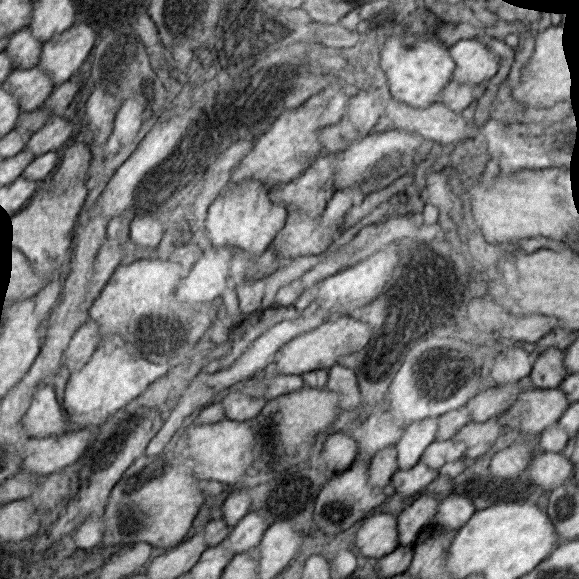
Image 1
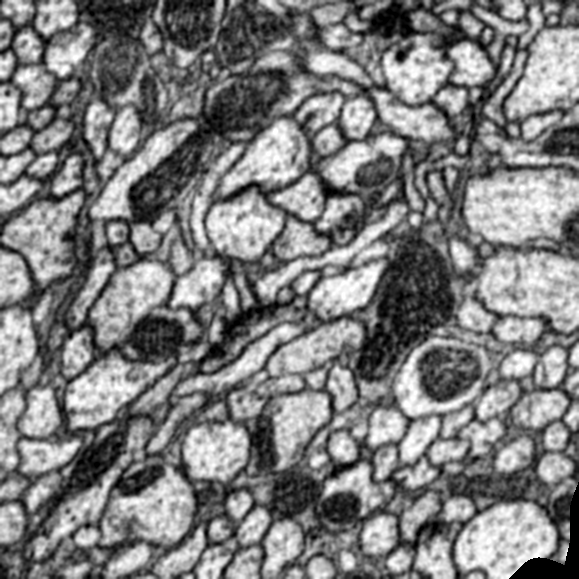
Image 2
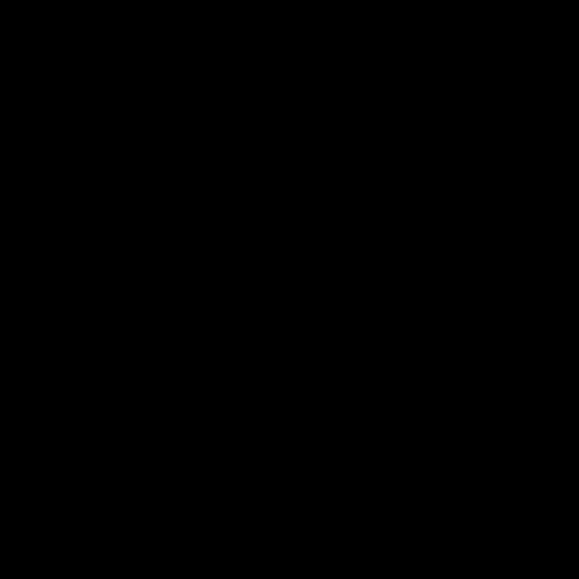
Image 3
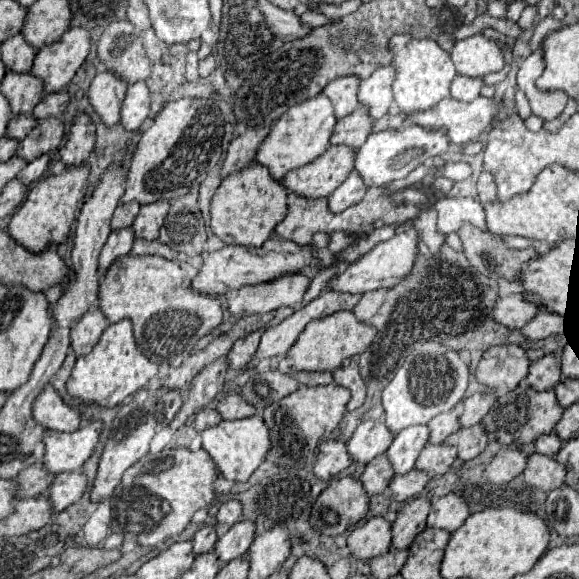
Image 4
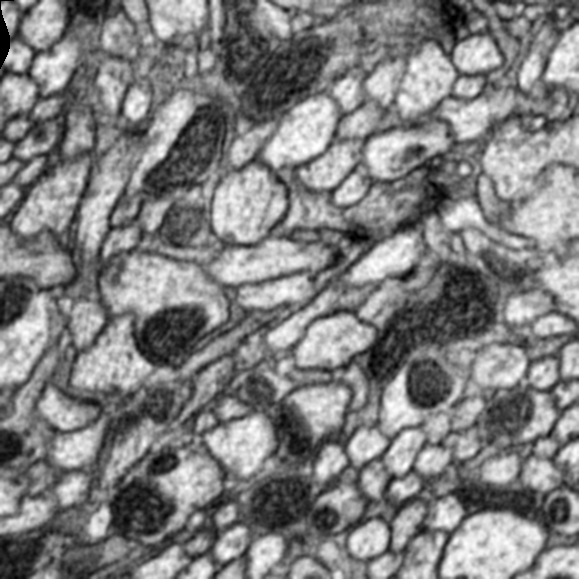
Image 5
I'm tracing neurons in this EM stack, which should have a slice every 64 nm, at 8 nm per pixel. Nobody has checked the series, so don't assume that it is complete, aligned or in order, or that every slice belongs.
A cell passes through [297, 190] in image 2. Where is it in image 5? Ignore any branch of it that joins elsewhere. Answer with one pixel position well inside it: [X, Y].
[326, 172]

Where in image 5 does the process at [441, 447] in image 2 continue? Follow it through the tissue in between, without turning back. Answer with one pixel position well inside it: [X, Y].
[431, 462]

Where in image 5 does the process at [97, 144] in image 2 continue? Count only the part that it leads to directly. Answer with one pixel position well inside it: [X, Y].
[115, 74]

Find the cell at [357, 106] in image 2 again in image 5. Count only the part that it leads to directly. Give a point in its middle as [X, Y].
[383, 84]

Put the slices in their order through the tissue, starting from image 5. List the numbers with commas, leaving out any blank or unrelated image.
5, 4, 1, 2

